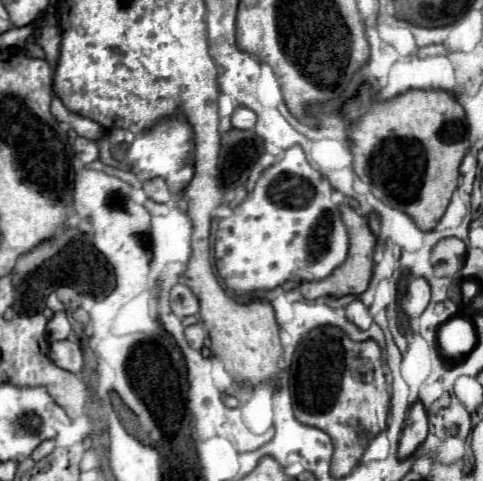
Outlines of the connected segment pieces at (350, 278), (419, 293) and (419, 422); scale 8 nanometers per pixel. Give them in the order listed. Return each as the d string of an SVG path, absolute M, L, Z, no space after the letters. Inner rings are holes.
M342 206L342 222L346 224L346 230L350 234L350 252L346 258L346 264L342 264L342 268L338 268L338 272L334 272L332 276L328 276L326 280L320 282L304 282L300 284L300 294L306 300L316 300L320 296L332 296L332 298L340 298L346 294L354 294L360 296L362 292L366 292L370 278L372 278L372 268L374 268L374 248L376 248L376 236L372 234L368 220L364 220L356 210L352 210L350 206Z
M414 278L410 284L408 284L408 290L406 294L402 296L402 310L408 314L408 318L418 318L426 306L430 302L430 286L424 278Z
M416 402L410 412L410 418L406 422L404 434L400 438L398 460L410 458L418 450L418 446L426 440L426 436L428 436L428 414L426 414L424 406L420 402Z

